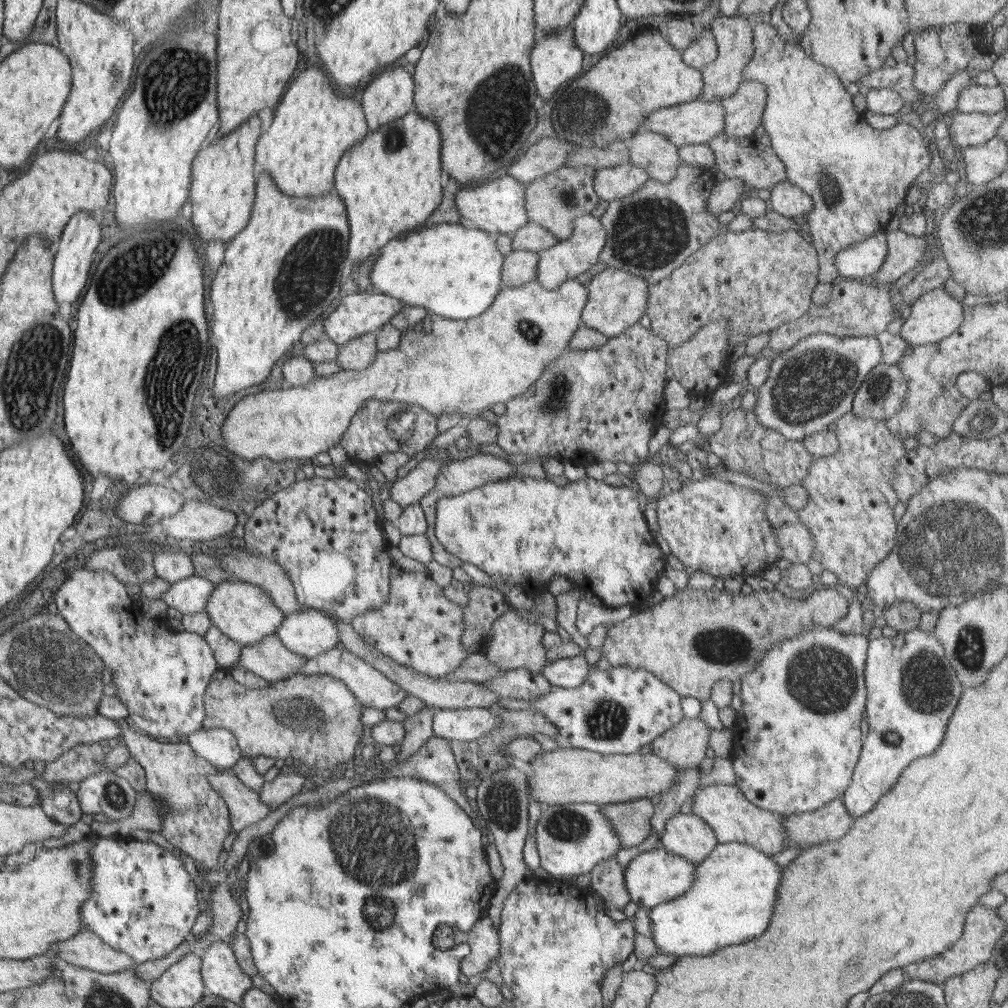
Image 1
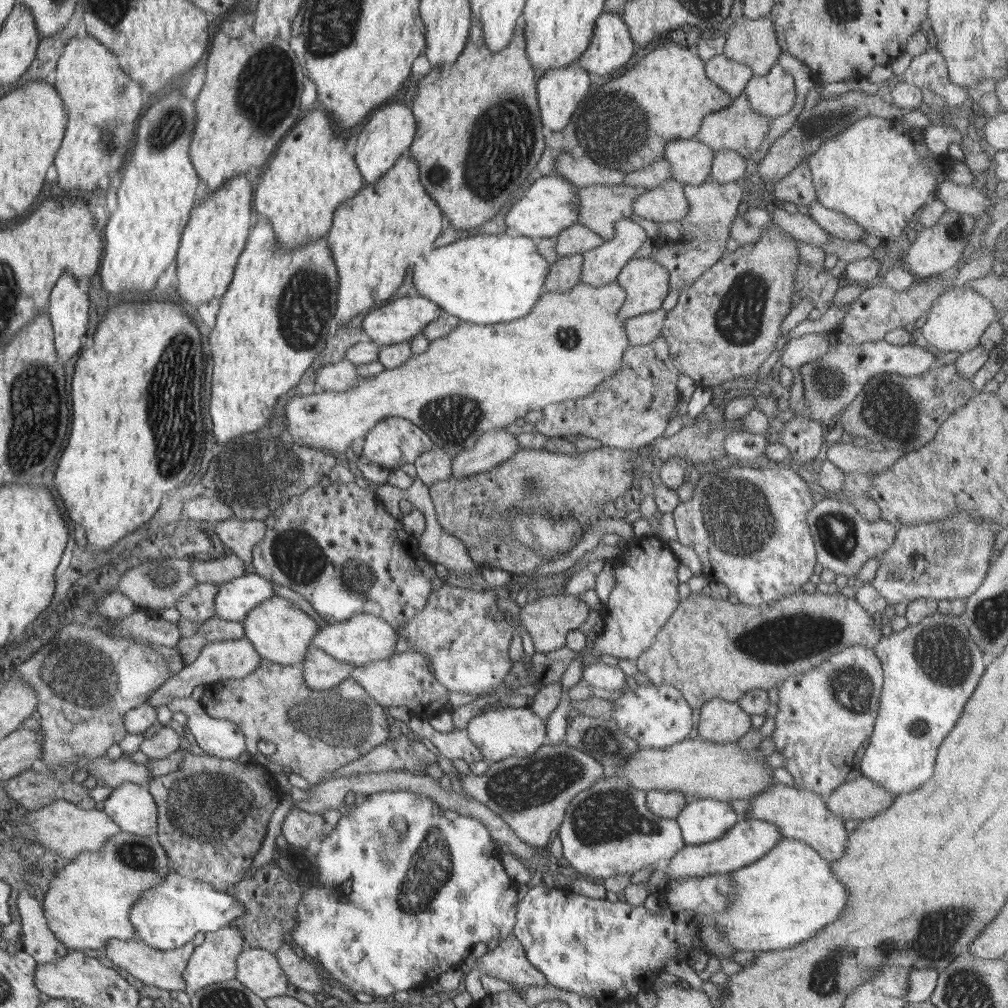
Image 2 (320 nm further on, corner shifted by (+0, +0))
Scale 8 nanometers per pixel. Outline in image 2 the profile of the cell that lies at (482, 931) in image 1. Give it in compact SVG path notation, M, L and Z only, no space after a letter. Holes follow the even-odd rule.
M513 935L499 941L492 951L472 959L469 966L478 965L481 974L501 978L512 987L538 987L547 984L546 977L526 956L522 943Z

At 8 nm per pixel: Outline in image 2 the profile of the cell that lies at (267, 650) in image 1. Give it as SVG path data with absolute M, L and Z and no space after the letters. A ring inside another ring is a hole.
M313 645L309 647L307 658L301 664L306 684L320 691L341 690L356 667Z

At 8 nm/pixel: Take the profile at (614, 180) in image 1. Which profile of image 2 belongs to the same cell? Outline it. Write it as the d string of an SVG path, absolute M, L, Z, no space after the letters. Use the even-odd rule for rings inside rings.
M670 178L664 184L647 188L634 202L635 213L654 223L672 223L684 219L690 203L684 194L685 185Z

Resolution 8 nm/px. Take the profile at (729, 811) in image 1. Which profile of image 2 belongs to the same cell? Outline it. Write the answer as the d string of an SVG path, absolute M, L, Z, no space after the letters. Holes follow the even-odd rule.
M782 783L772 784L758 796L750 798L752 809L748 809L746 819L770 821L780 829L783 839L792 839L808 844L827 861L834 861L844 856L848 847L848 830L842 817L835 815L826 804L826 798L812 791L798 790Z

